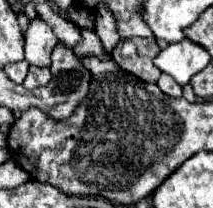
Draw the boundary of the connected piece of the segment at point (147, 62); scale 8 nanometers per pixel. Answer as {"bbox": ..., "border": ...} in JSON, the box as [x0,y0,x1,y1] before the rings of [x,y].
{"bbox":[111,37,161,83],"border":[[[133,37],[133,39],[121,39],[111,51],[111,57],[127,73],[143,81],[155,83],[161,75],[161,71],[153,65],[153,59],[157,57],[159,51],[161,49],[155,37]]]}

